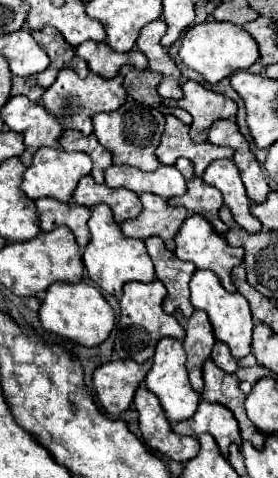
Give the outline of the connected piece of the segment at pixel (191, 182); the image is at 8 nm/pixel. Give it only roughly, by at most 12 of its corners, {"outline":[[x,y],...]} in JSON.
{"outline":[[187,158],[175,162],[187,180],[187,192],[167,200],[207,218],[219,234],[227,226],[217,216],[221,192],[195,176]]}

